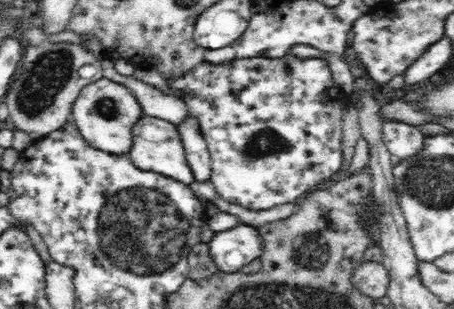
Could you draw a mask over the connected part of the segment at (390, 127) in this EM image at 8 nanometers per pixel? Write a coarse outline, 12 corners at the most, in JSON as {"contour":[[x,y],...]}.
{"contour":[[385,120],[381,135],[396,161],[424,146],[420,127]]}

